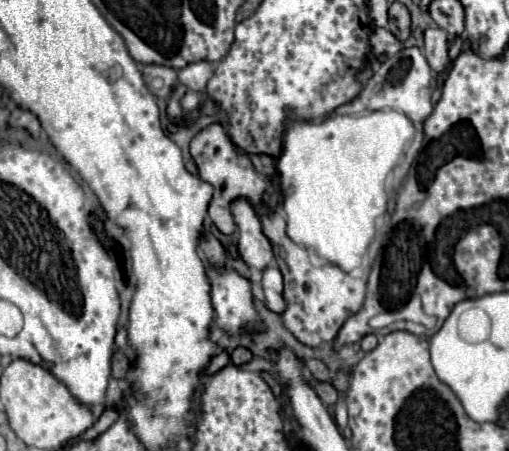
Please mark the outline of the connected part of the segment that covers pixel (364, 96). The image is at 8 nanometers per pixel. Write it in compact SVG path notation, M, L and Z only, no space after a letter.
M410 47L404 51L398 51L394 57L388 57L384 61L384 65L378 69L378 73L372 75L372 79L368 81L368 85L358 93L358 97L354 97L352 101L340 105L334 115L362 115L366 111L382 111L382 109L392 109L392 111L400 111L404 113L416 129L416 137L412 143L408 143L406 147L406 155L408 159L414 157L414 153L418 151L420 139L422 139L422 123L424 119L432 113L432 99L430 99L430 67L422 55L420 49Z

